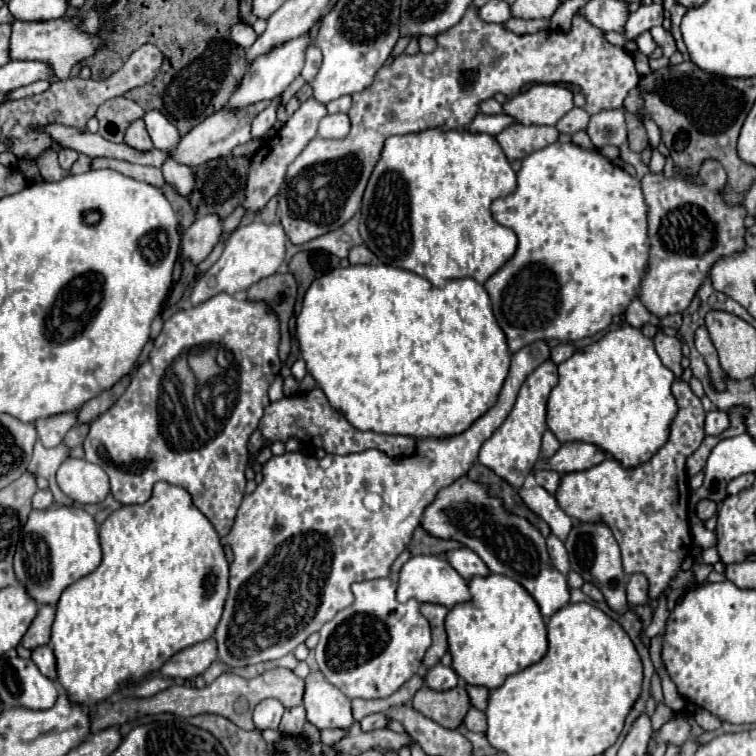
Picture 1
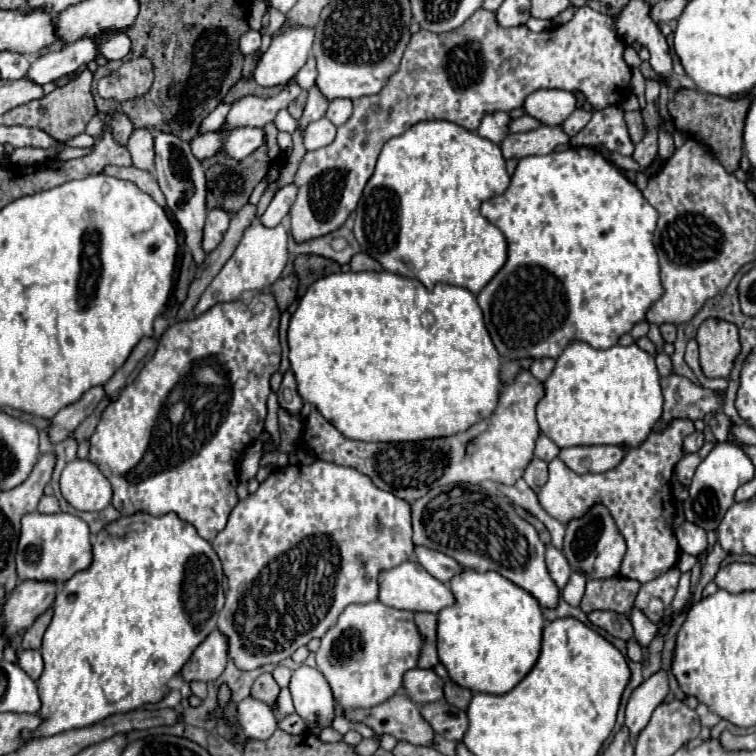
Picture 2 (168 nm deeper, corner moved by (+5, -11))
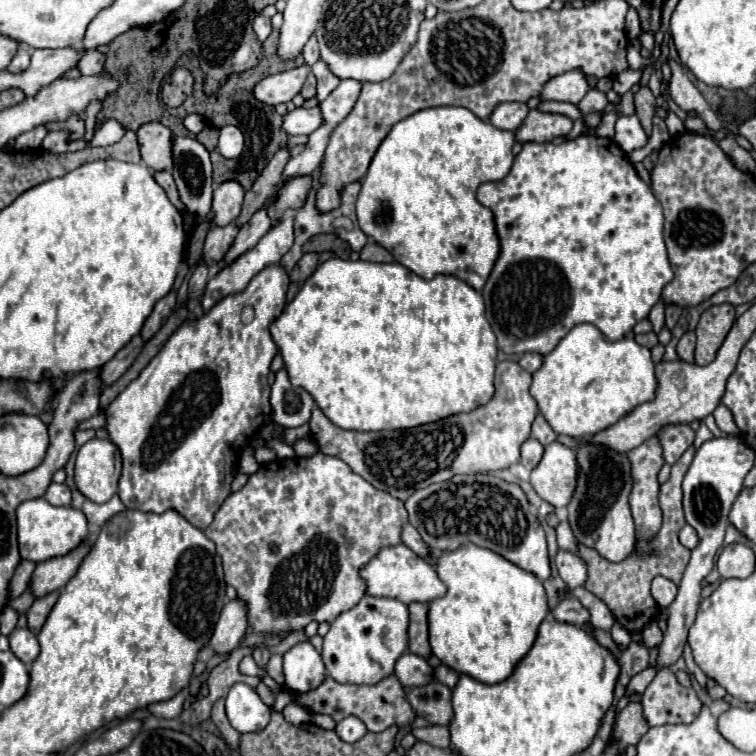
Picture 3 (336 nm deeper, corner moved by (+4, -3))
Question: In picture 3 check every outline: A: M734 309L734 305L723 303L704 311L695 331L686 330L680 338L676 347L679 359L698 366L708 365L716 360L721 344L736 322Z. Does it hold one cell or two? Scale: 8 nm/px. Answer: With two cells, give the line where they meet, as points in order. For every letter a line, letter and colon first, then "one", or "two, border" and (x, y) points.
A: two, border (695, 331), (695, 347), (695, 362)

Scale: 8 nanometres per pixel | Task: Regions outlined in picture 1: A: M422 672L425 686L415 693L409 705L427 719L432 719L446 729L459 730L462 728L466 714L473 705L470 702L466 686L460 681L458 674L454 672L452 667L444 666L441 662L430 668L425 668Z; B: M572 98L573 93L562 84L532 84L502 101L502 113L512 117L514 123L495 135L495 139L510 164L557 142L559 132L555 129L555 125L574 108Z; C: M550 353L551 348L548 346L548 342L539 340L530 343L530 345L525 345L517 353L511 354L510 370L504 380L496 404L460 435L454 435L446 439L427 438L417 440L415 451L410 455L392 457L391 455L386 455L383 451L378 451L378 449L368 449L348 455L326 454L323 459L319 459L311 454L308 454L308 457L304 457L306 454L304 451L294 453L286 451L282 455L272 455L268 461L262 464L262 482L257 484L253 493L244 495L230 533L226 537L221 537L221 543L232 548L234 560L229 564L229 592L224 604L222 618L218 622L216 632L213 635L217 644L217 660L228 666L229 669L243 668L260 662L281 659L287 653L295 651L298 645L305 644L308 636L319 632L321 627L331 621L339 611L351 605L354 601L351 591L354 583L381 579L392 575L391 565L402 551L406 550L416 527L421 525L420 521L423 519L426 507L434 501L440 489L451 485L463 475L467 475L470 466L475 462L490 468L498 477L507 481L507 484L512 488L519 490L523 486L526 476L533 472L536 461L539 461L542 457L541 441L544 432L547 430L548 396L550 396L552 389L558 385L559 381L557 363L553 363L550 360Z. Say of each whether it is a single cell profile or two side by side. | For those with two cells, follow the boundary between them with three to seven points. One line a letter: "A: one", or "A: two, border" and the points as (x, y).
A: two, border (460, 681), (452, 688), (446, 690), (435, 690), (425, 686)
B: two, border (514, 123), (518, 122), (527, 125), (548, 124), (554, 126)
C: two, border (549, 360), (542, 362), (523, 381), (515, 403), (505, 419), (481, 445), (477, 461)

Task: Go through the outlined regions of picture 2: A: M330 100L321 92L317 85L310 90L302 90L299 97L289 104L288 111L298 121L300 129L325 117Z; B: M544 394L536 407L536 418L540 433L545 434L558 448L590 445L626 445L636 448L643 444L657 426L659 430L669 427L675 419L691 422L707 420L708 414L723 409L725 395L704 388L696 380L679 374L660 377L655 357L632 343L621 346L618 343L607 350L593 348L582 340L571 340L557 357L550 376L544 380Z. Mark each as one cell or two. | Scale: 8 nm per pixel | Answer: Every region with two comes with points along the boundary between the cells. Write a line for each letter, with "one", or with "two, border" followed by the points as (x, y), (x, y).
A: two, border (308, 90), (307, 98), (298, 121)
B: two, border (660, 377), (659, 387), (663, 402), (657, 421), (658, 425)

